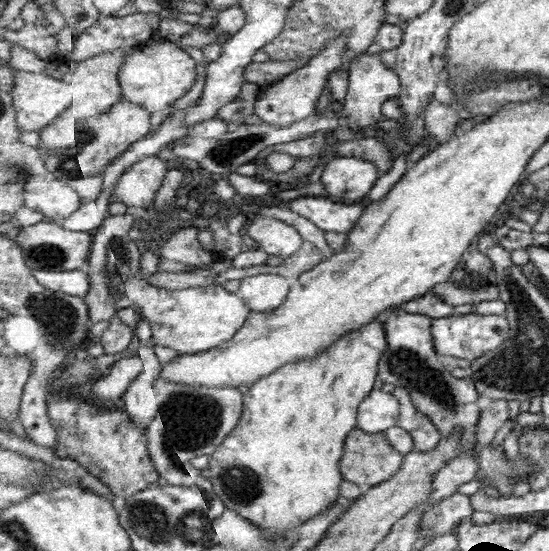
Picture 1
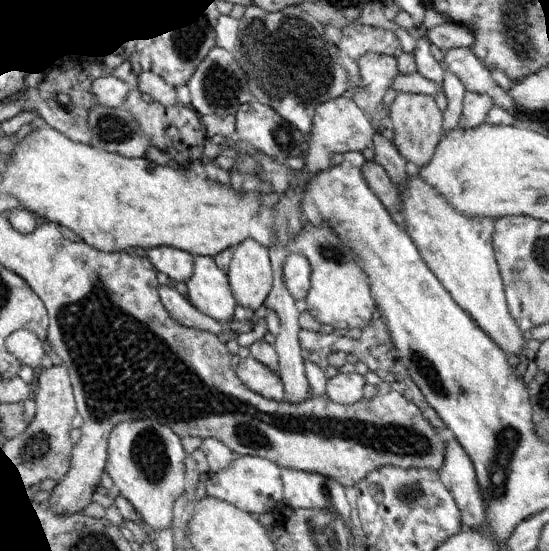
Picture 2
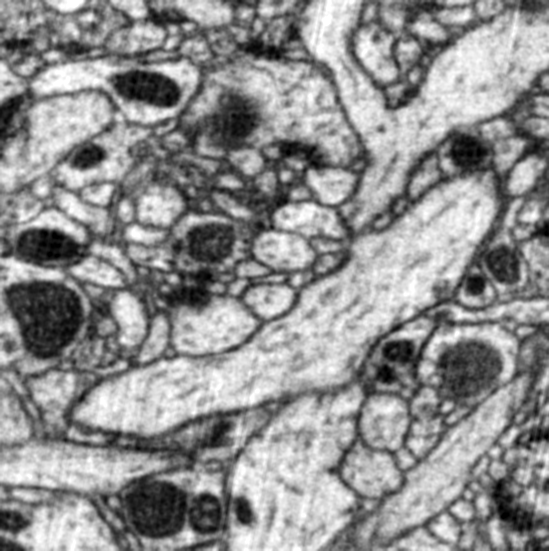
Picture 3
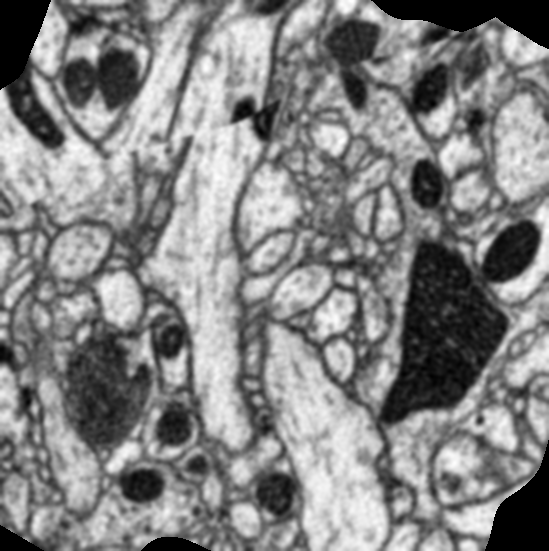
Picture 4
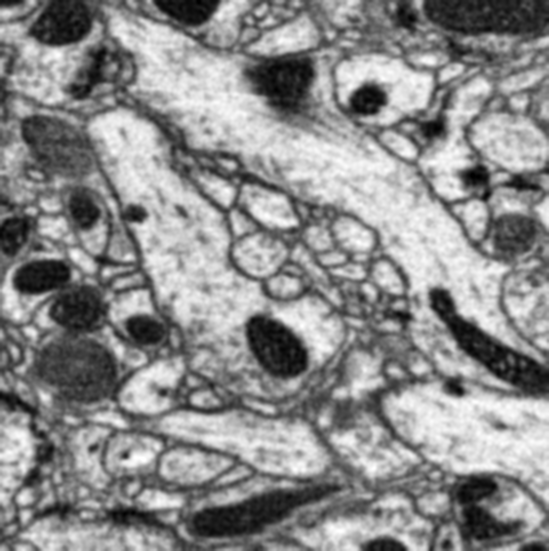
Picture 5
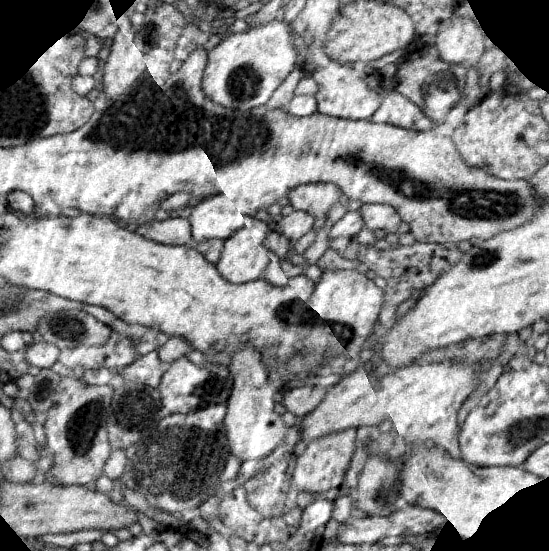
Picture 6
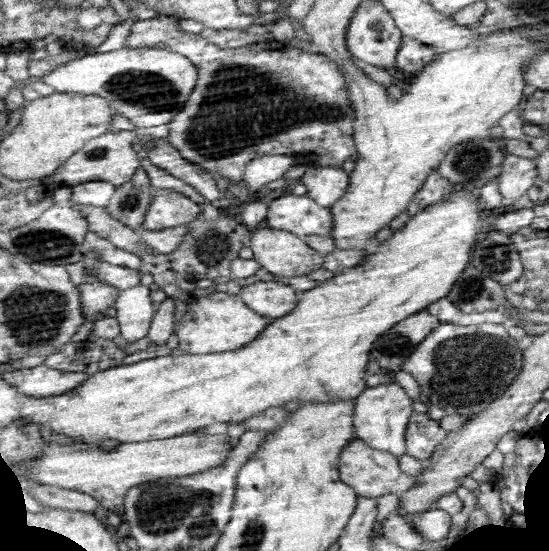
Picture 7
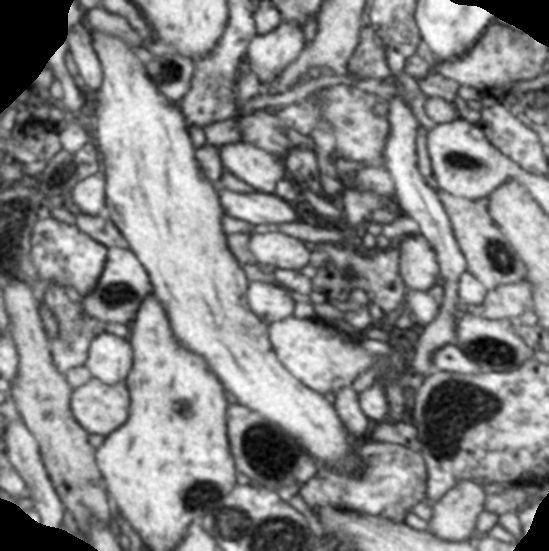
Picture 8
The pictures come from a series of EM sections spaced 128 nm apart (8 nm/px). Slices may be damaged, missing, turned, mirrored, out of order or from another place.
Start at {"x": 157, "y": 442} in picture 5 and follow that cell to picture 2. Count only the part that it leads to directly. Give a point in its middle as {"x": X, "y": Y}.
{"x": 376, "y": 71}

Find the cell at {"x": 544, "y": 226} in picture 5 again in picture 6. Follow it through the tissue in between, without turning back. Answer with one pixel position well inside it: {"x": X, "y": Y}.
{"x": 459, "y": 41}

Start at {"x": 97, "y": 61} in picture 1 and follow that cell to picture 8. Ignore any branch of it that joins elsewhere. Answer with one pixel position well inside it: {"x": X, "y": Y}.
{"x": 533, "y": 236}

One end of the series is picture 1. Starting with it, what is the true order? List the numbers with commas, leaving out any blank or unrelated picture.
1, 8, 3, 7, 4, 2, 6, 5

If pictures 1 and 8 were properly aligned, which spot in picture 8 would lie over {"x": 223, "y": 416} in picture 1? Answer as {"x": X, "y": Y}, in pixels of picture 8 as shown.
{"x": 247, "y": 433}

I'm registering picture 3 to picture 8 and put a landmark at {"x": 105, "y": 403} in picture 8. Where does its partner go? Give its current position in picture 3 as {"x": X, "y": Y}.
{"x": 367, "y": 466}

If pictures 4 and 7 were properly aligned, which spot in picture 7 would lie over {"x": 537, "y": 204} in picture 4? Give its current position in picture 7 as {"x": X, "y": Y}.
{"x": 92, "y": 93}

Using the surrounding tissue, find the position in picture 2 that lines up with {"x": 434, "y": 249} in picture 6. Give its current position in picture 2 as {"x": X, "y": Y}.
{"x": 394, "y": 380}

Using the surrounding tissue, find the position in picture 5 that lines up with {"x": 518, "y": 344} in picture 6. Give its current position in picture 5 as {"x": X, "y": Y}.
{"x": 418, "y": 473}

